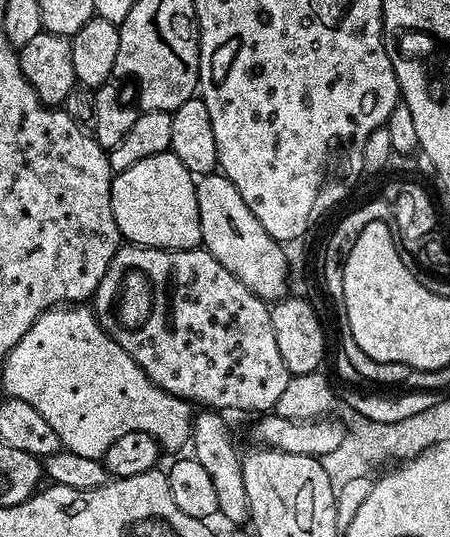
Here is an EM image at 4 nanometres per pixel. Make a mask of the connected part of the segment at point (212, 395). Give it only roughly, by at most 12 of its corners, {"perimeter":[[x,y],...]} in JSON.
{"perimeter":[[120,245],[93,295],[165,392],[291,383],[268,303],[206,248]]}

